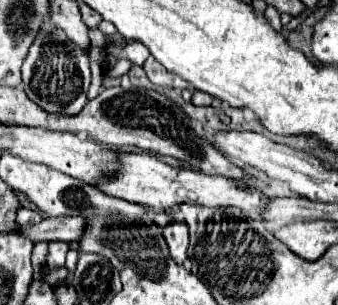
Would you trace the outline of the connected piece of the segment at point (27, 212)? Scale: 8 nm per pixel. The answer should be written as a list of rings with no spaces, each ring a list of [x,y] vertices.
[[[18,207],[18,213],[16,213],[16,221],[18,225],[28,225],[28,223],[38,223],[42,219],[42,215],[34,209],[26,209],[26,207]]]

